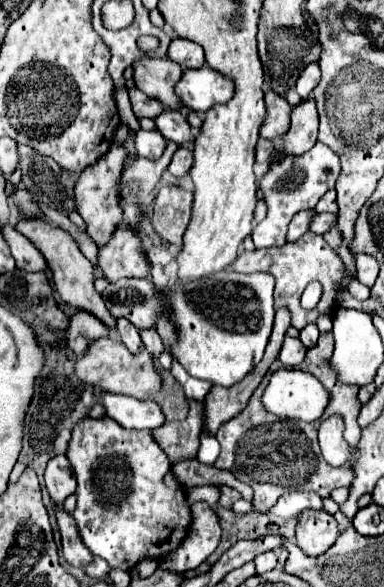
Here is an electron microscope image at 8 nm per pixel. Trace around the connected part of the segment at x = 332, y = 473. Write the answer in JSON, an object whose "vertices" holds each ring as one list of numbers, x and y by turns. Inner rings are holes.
{"vertices":[[257,389,251,395,249,405,237,417,225,421,219,427,217,441,221,443,221,453,215,461,215,467,233,471,237,479,253,487,253,503,257,507,257,513,265,513,269,507,273,507,289,487,297,487,297,491,315,491,321,497,331,497,331,491,337,487,349,487,355,479,353,461,343,467,331,467,323,461,317,445,319,421,303,423,267,413,261,405,261,395,263,389],[269,481,281,483,275,485]]}

